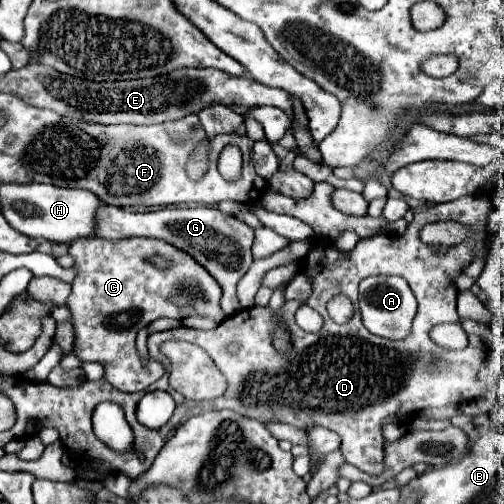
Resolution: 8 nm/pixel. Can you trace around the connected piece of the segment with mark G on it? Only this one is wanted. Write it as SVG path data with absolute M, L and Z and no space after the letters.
M102 204L96 214L96 236L102 238L128 238L128 236L152 236L170 242L198 260L222 286L220 308L226 316L240 310L236 298L236 284L248 272L252 264L252 240L254 230L230 214L220 212L214 206L166 206L154 212L128 212L124 208Z

